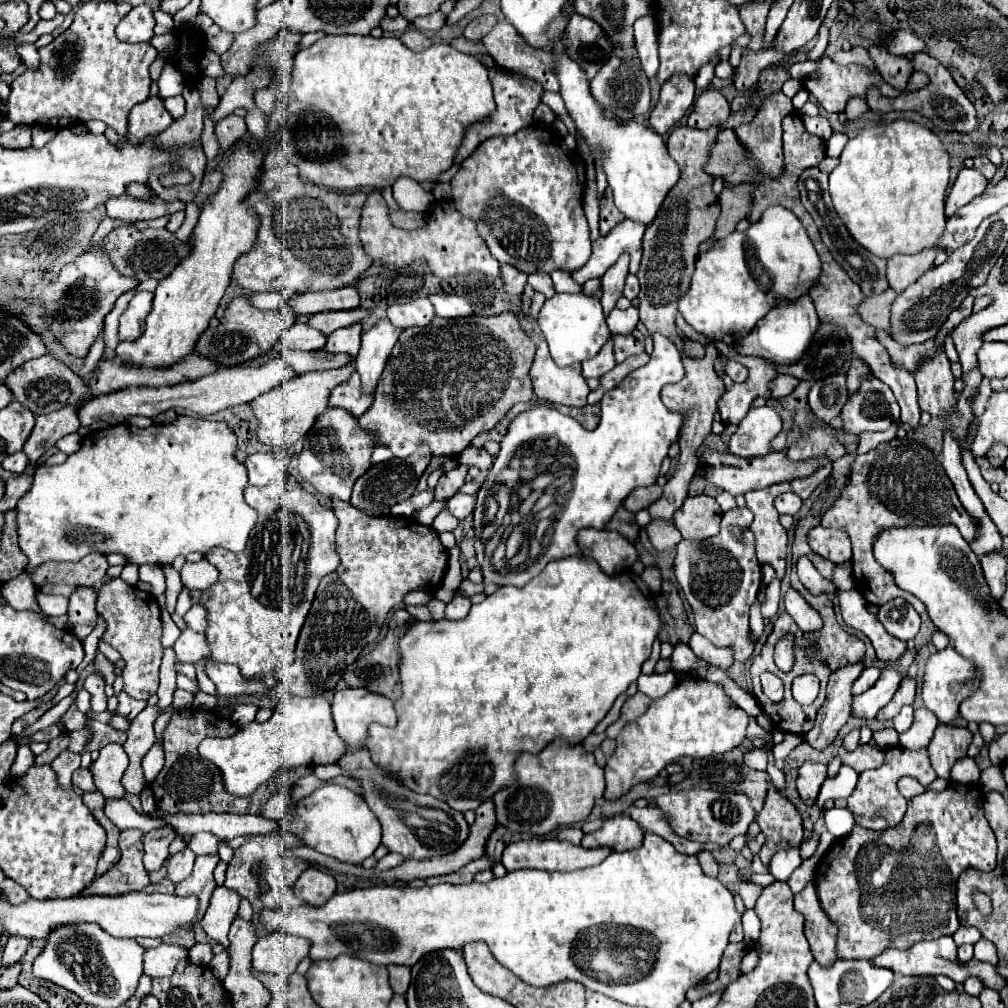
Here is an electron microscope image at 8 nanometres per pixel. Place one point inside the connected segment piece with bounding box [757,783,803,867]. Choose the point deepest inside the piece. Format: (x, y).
(779, 820)

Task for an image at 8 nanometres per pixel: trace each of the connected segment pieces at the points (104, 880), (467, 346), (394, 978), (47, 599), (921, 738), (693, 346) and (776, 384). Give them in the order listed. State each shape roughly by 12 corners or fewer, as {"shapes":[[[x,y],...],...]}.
{"shapes":[[[143,831],[119,835],[121,859],[83,895],[123,895],[145,889]],[[515,313],[401,333],[361,429],[453,457],[533,399]],[[389,965],[389,983],[403,995],[411,981],[411,969]],[[37,593],[47,615],[67,613],[67,597]],[[929,709],[914,710],[910,729],[899,735],[901,747],[927,747],[937,717]],[[683,333],[683,353],[699,359],[705,355],[705,345],[687,339]],[[779,375],[769,383],[775,399],[785,397],[797,387],[799,379]]]}

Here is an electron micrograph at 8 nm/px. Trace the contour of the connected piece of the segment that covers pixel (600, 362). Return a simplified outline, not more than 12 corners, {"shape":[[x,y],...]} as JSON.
{"shape":[[611,339],[597,357],[583,361],[583,377],[601,377],[615,367]]}

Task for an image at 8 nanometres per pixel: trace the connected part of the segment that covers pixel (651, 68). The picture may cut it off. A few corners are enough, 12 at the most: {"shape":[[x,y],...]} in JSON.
{"shape":[[653,15],[635,21],[635,47],[645,73],[655,77],[657,23]]}

